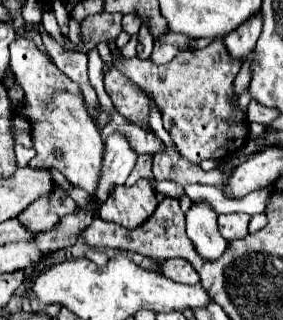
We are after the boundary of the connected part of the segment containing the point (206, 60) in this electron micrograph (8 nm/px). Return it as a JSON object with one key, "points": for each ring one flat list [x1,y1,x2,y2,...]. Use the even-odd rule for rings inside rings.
{"points":[[214,39,204,49,182,51,166,65,154,65,149,59,140,60,137,55,123,58,118,49,111,51,112,66,152,95,162,111,164,129,172,135,176,149,184,159,200,165,204,159,222,159,232,155,244,145,248,137,246,115,238,107,228,105,232,81,238,75,242,61,236,61,228,55,222,39]]}

